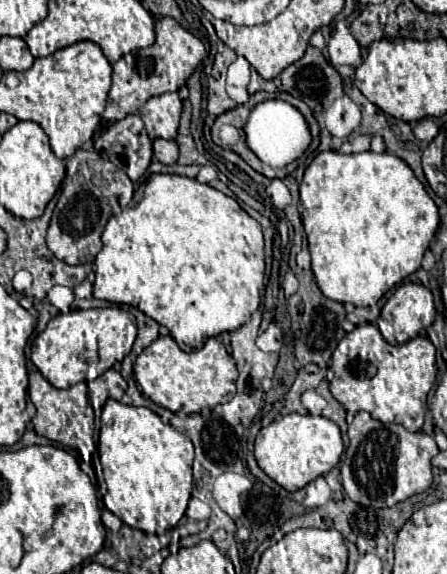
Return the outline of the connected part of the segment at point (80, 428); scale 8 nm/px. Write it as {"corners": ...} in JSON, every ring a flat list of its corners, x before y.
{"corners":[[31,372,29,374,29,394,31,400,37,408,37,414,33,418,33,426,35,432,39,436,45,436,53,442,59,442,67,448,73,448,79,451,82,461,95,465,95,473,97,476,97,487,100,494,105,495,107,488,105,486,103,469,99,459,97,444,93,438,94,433,94,411,89,404,89,396,87,396,87,384,79,382,73,388,67,390,59,390,55,386,51,386,41,372]]}

